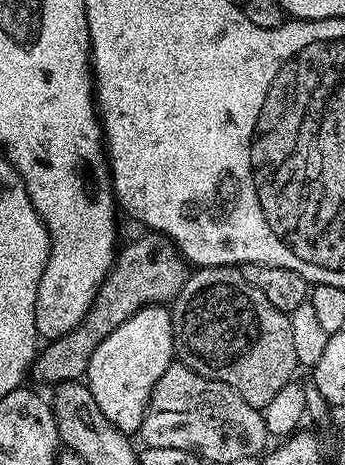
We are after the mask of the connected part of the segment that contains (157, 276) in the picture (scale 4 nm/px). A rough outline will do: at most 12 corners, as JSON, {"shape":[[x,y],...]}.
{"shape":[[165,235],[118,252],[89,313],[38,352],[33,375],[84,378],[101,341],[167,305],[189,264]]}

